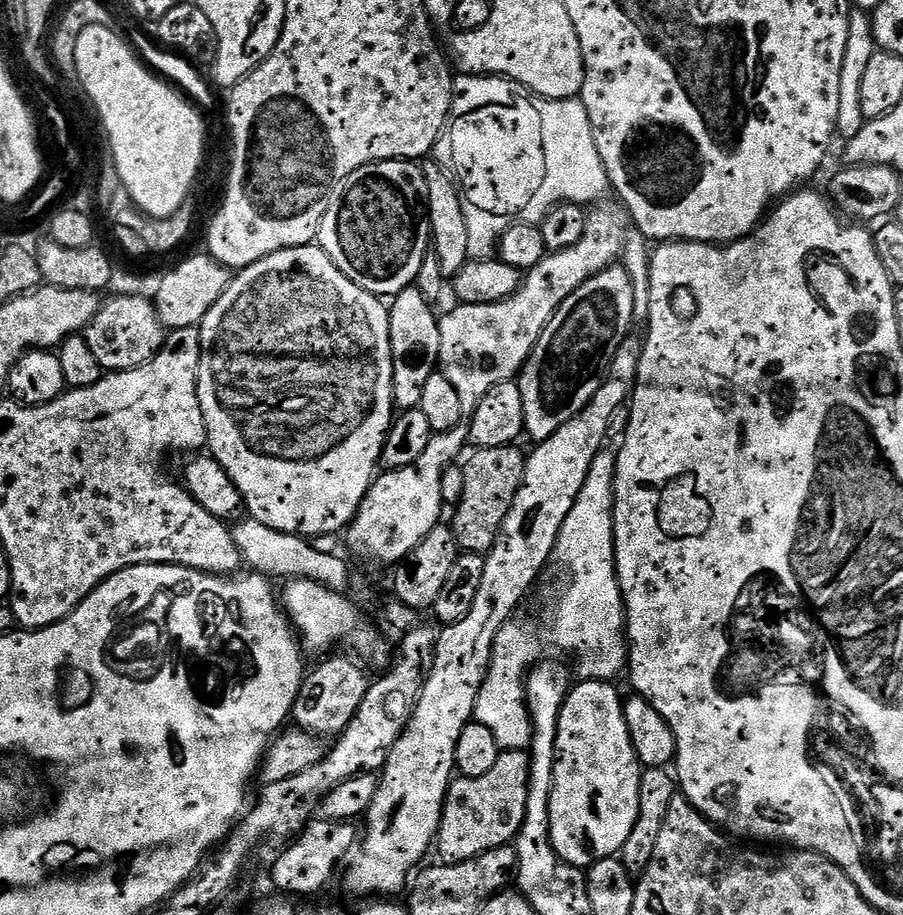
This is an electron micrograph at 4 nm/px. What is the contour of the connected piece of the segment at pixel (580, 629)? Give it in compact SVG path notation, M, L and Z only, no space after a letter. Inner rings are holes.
M605 450L594 458L590 465L590 474L586 474L586 482L582 482L582 490L570 510L566 514L566 522L562 522L560 533L556 539L554 564L560 567L561 588L556 597L549 602L541 614L540 620L520 620L513 618L498 630L498 638L494 638L494 650L490 658L490 666L486 678L482 682L482 690L478 690L476 699L475 723L486 726L490 734L494 734L494 742L498 742L501 750L519 752L527 749L532 742L532 719L528 713L528 697L526 681L528 673L535 664L540 663L544 652L544 640L561 648L564 652L576 656L575 671L580 671L579 679L615 681L615 676L625 675L628 667L628 637L624 619L624 595L616 577L616 551L614 550L614 478L616 477L616 452Z

